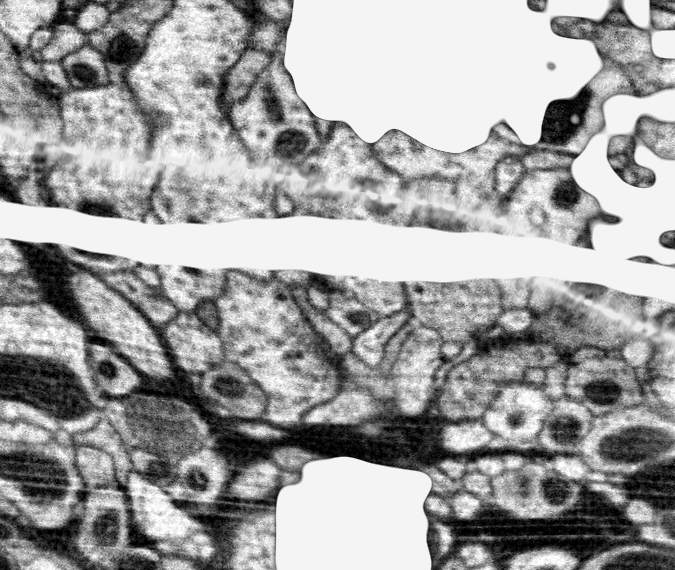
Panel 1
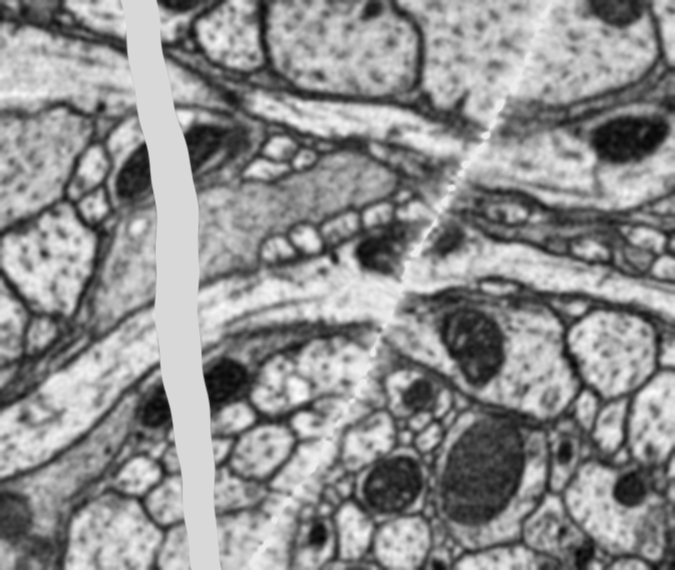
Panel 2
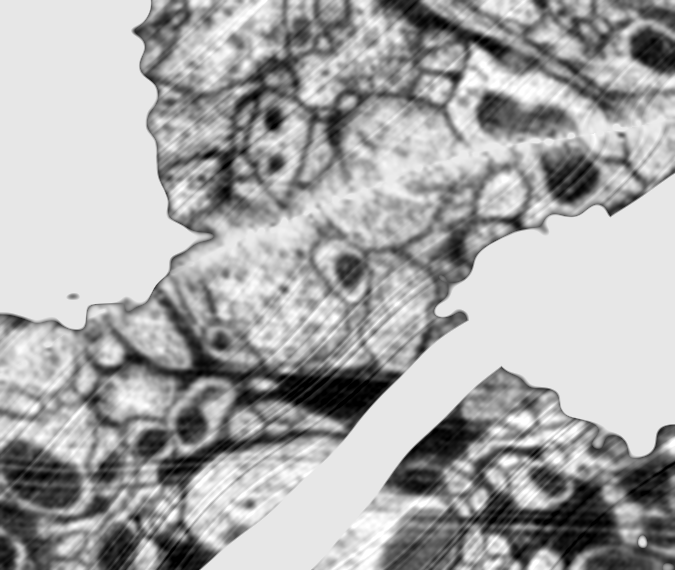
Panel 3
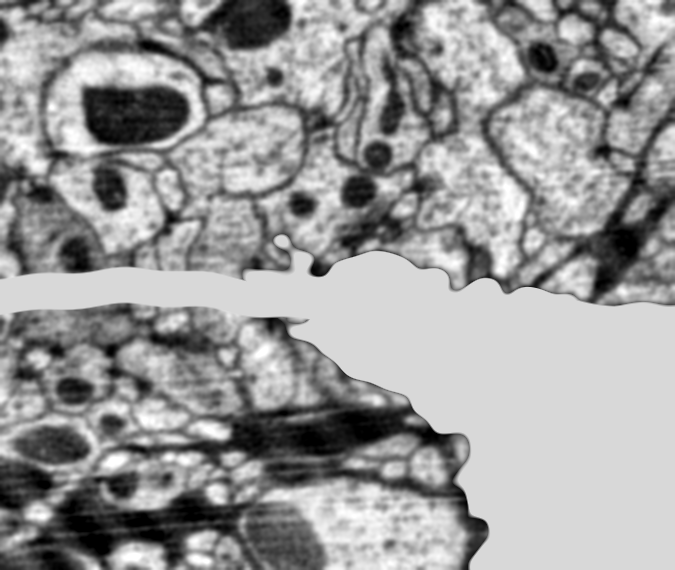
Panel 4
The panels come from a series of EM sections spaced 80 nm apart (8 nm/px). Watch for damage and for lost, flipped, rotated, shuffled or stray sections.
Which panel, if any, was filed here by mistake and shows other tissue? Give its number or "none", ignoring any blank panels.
2

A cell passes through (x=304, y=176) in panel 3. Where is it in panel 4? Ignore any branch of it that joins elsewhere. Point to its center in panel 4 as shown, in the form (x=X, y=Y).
(x=346, y=133)

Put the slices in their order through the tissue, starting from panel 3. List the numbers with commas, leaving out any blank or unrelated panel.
3, 4, 1

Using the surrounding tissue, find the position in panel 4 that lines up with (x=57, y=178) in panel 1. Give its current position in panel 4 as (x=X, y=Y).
(x=621, y=180)

